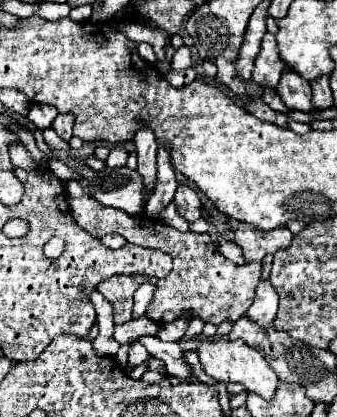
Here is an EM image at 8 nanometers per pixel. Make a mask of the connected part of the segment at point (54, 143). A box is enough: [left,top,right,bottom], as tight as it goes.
[43,127,71,153]

